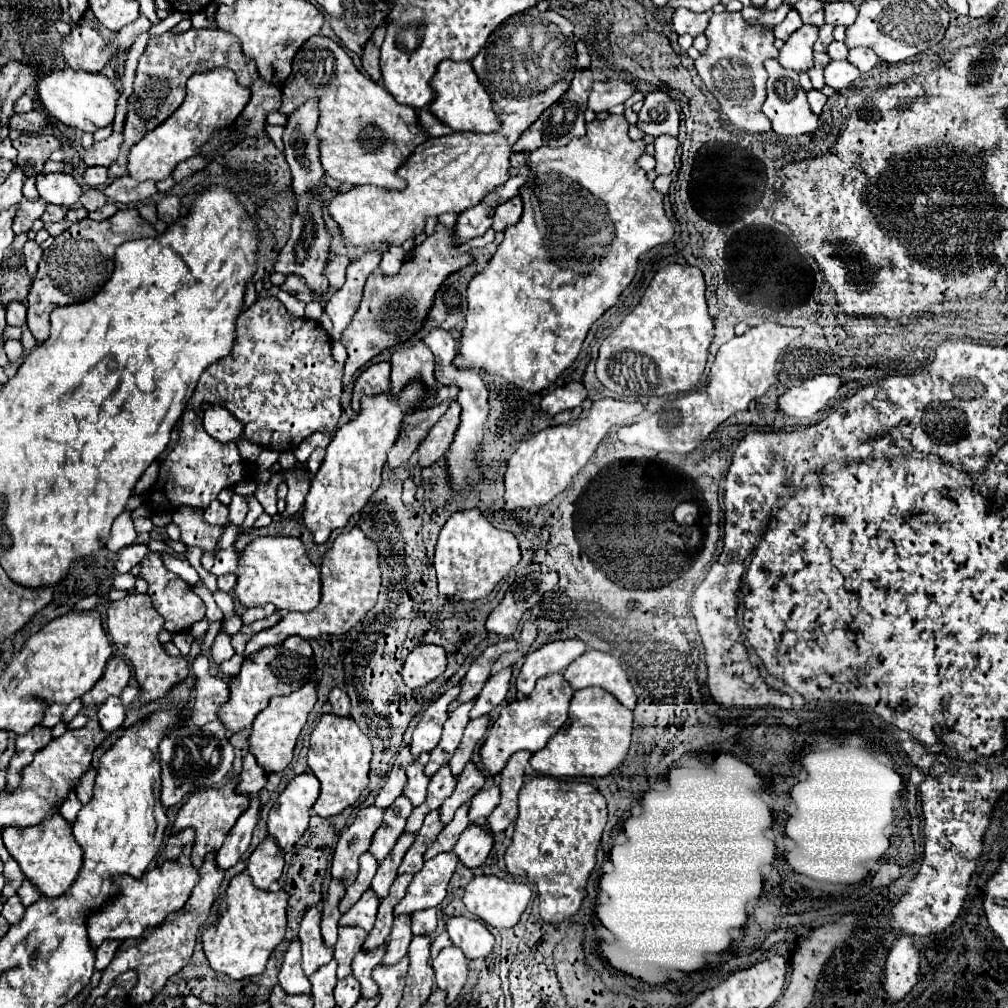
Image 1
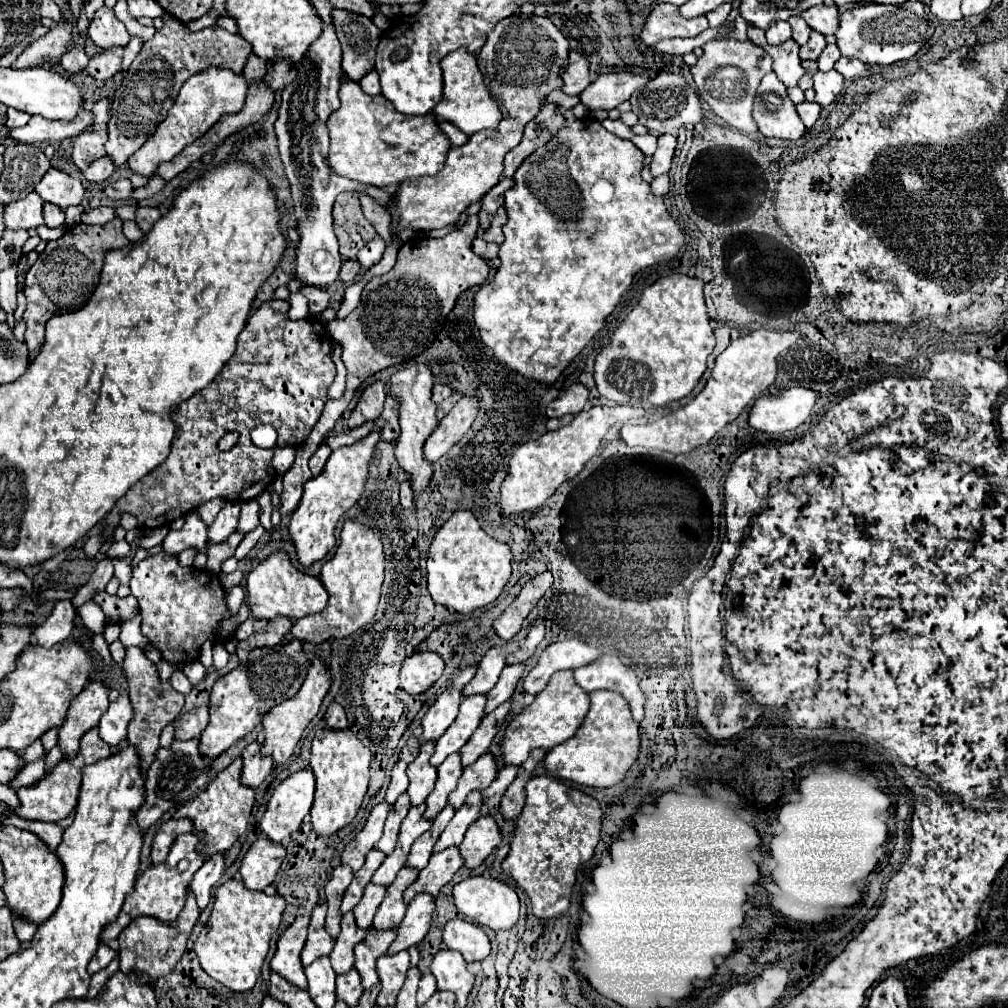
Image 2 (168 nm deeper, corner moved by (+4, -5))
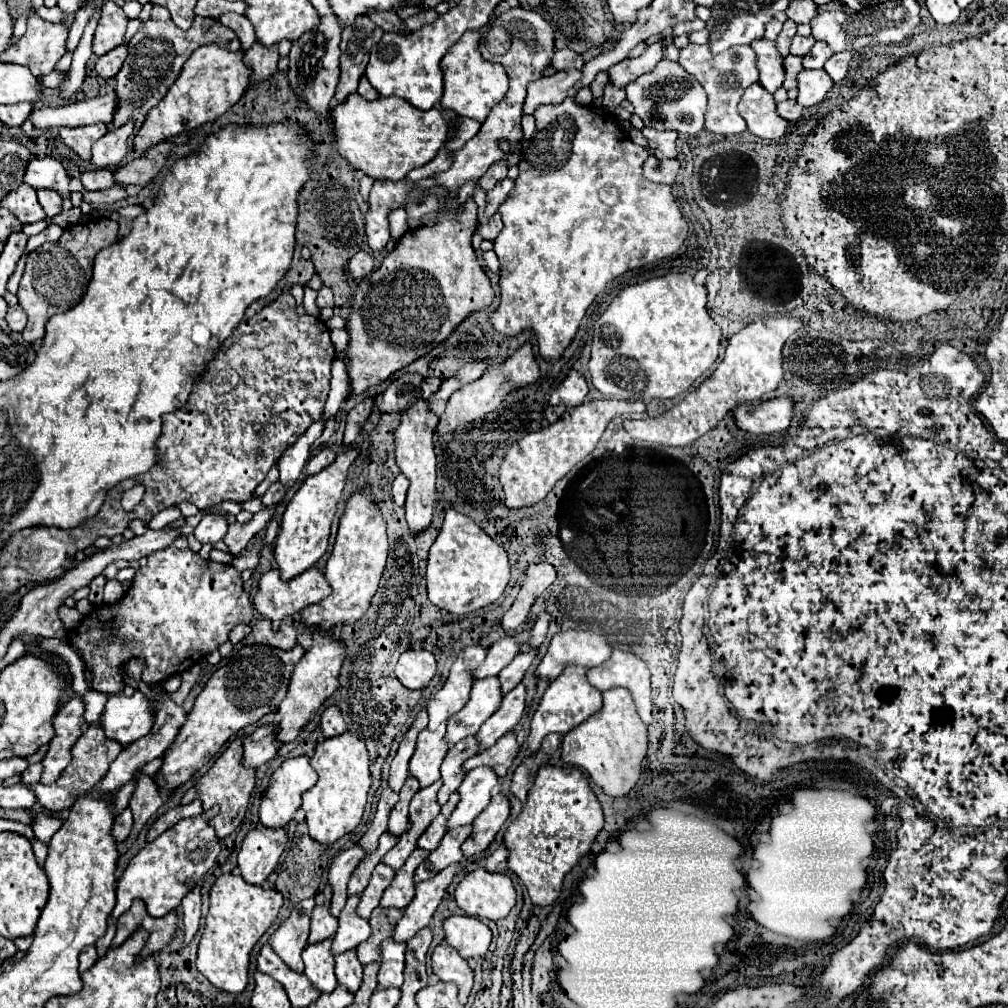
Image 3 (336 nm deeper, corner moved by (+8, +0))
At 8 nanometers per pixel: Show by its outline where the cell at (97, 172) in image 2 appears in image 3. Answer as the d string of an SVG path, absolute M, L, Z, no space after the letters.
M133 122L107 132L101 140L93 144L91 162L97 168L115 168L127 154L127 140L133 134Z

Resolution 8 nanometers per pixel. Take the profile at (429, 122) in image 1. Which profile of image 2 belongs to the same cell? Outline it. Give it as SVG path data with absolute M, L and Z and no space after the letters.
M441 121L441 129L443 129L443 133L449 137L451 147L461 147L461 145L465 145L465 141L469 141L469 135L463 133L457 125L453 125L453 123L449 123L449 121Z

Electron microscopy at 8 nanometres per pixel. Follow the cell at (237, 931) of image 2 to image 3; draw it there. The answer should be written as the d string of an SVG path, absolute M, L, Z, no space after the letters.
M223 874L211 888L211 904L205 916L203 936L199 940L197 970L219 990L239 994L247 986L249 954L273 924L283 906L283 896L277 890L247 884L237 874Z

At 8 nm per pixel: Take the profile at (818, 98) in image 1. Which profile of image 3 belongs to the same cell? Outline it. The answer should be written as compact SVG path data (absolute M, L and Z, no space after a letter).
M795 100L779 102L779 114L791 122L797 122L803 118L803 106L799 106Z

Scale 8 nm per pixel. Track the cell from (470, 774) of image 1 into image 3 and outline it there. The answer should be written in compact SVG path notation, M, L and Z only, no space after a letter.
M509 732L505 736L501 736L491 748L485 748L481 750L479 754L471 756L465 764L463 764L463 774L467 774L469 770L473 768L479 768L479 766L487 766L491 768L499 780L505 778L507 774L507 768L511 766L511 762L515 760L519 752L519 746L517 746L517 740L515 740L515 734Z

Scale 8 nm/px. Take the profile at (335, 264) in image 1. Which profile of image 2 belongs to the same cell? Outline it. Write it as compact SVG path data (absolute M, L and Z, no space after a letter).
M345 261L341 271L339 271L339 279L343 279L345 283L353 283L361 273L361 265L357 261Z

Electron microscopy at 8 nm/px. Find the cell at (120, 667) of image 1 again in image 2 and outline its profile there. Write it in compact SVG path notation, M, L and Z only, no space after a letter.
M91 681L89 687L85 687L73 701L71 711L63 727L59 729L59 747L63 751L63 757L71 759L79 753L79 741L81 737L97 727L101 715L107 711L109 701L109 687L103 681Z

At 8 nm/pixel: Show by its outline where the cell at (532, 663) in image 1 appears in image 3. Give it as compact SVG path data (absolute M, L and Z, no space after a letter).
M583 630L557 632L551 638L547 654L537 666L535 676L551 682L567 666L593 668L603 664L609 658L609 654L611 654L611 646L599 634L583 632Z

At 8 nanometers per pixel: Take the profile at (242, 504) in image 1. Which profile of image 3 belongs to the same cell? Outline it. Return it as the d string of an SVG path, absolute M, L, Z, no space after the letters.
M205 514L201 518L201 522L195 526L193 536L201 542L201 544L215 544L221 542L223 536L227 534L227 516L223 514Z

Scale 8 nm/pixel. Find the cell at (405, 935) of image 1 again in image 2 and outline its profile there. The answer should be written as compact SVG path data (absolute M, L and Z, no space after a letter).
M429 893L415 895L415 899L409 903L403 923L397 927L397 939L391 943L387 953L399 953L403 949L419 945L431 927L433 911L435 899Z

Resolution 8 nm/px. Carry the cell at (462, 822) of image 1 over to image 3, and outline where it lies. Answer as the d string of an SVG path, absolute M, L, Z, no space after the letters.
M475 768L471 770L461 786L459 786L459 804L457 808L453 810L449 822L447 822L447 828L453 830L457 826L467 826L473 822L475 816L479 816L489 800L491 800L491 790L497 786L497 776L495 772L491 772L489 768Z

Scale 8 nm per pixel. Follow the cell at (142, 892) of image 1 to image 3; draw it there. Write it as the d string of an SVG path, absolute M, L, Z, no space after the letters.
M214 806L195 818L177 822L173 828L147 844L137 856L133 856L121 880L117 882L117 904L111 912L111 920L117 920L125 910L129 910L137 898L145 902L147 912L155 918L169 914L181 904L185 892L215 864L215 858L221 850L221 844L215 838L215 830L209 826L209 821L219 810L218 806Z

